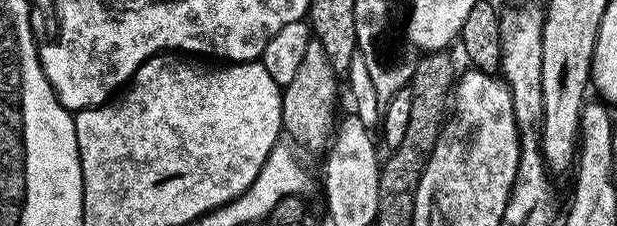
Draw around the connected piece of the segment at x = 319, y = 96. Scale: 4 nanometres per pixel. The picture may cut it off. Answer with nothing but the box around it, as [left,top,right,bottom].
[281,42,342,152]

